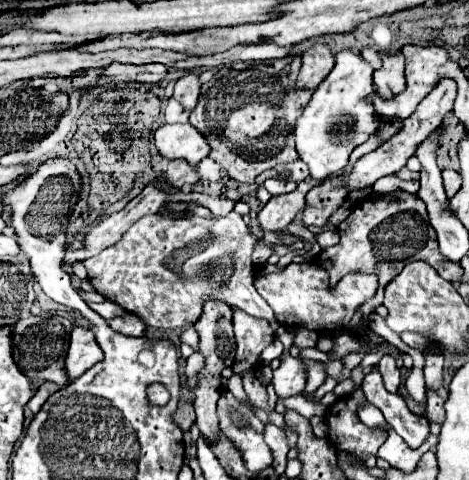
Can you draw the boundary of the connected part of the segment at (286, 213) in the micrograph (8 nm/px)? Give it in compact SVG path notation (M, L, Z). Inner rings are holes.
M343 170L329 175L321 181L309 180L303 181L297 185L295 191L289 191L289 193L281 193L281 195L273 195L265 207L259 211L259 223L263 227L263 231L279 231L279 229L285 229L289 225L289 221L301 213L307 205L305 201L305 195L307 191L313 187L313 185L322 184L327 178L337 176L343 173Z

